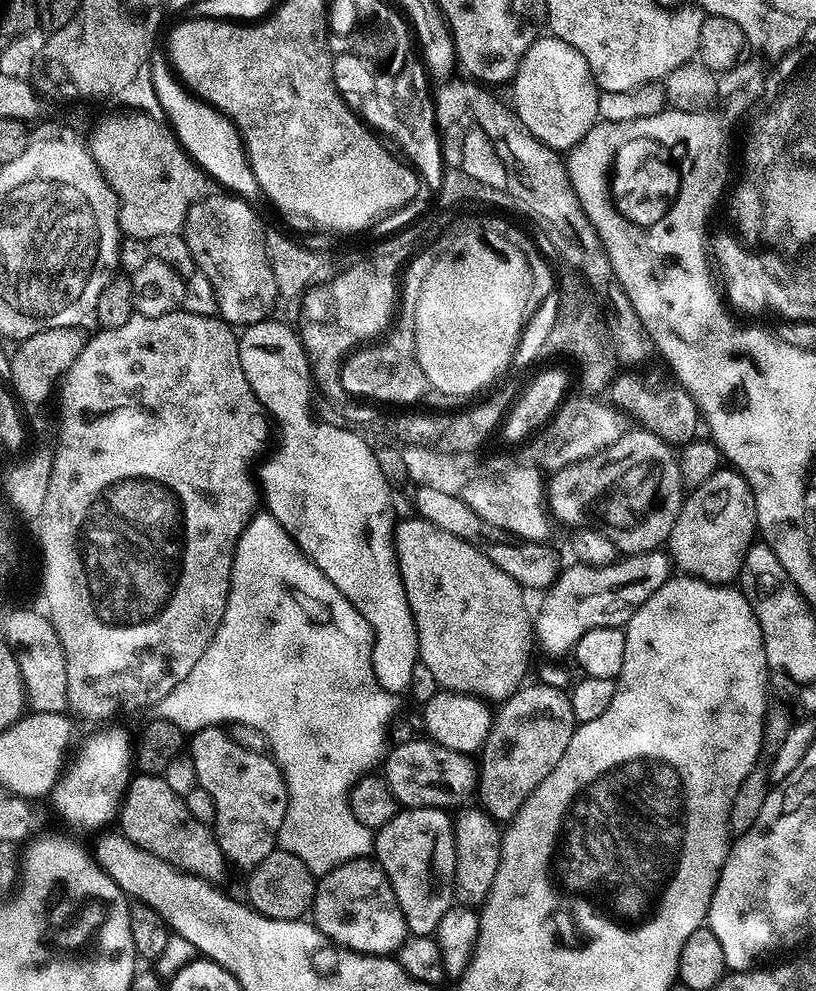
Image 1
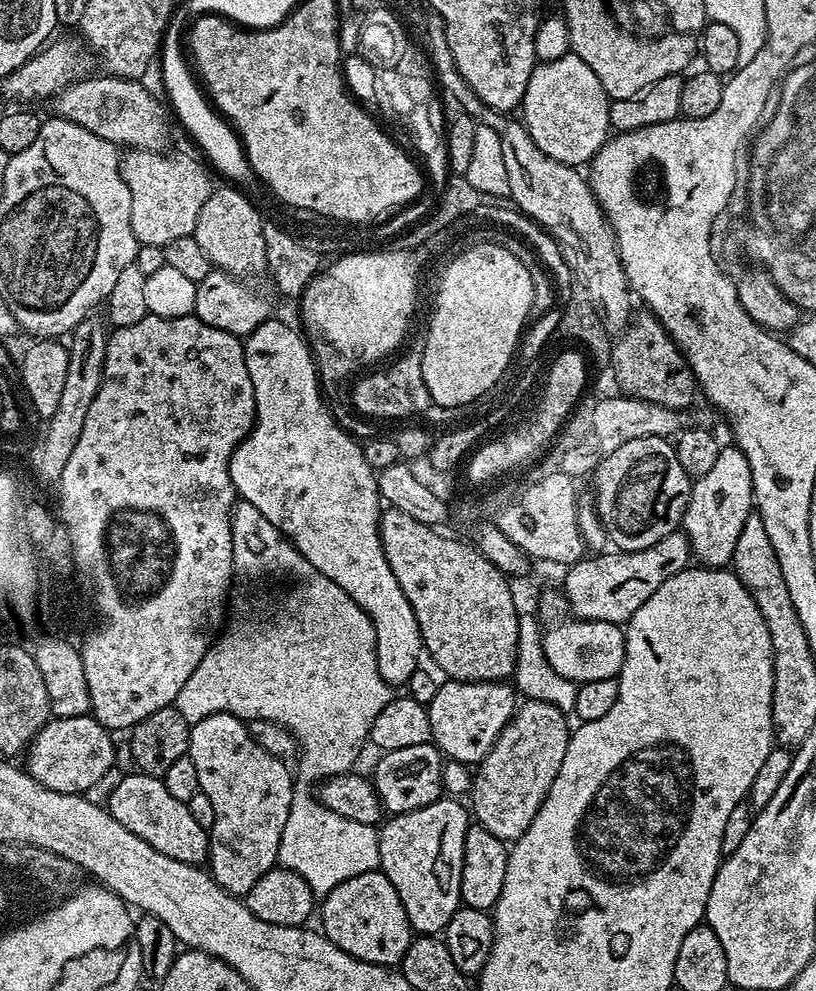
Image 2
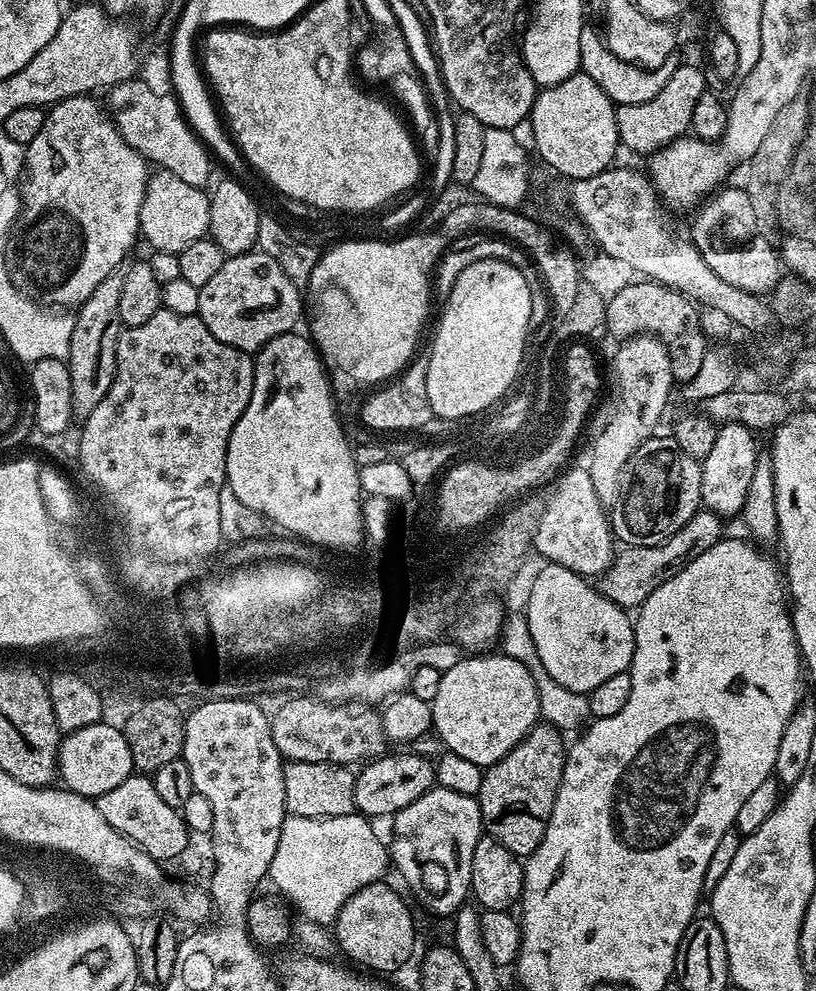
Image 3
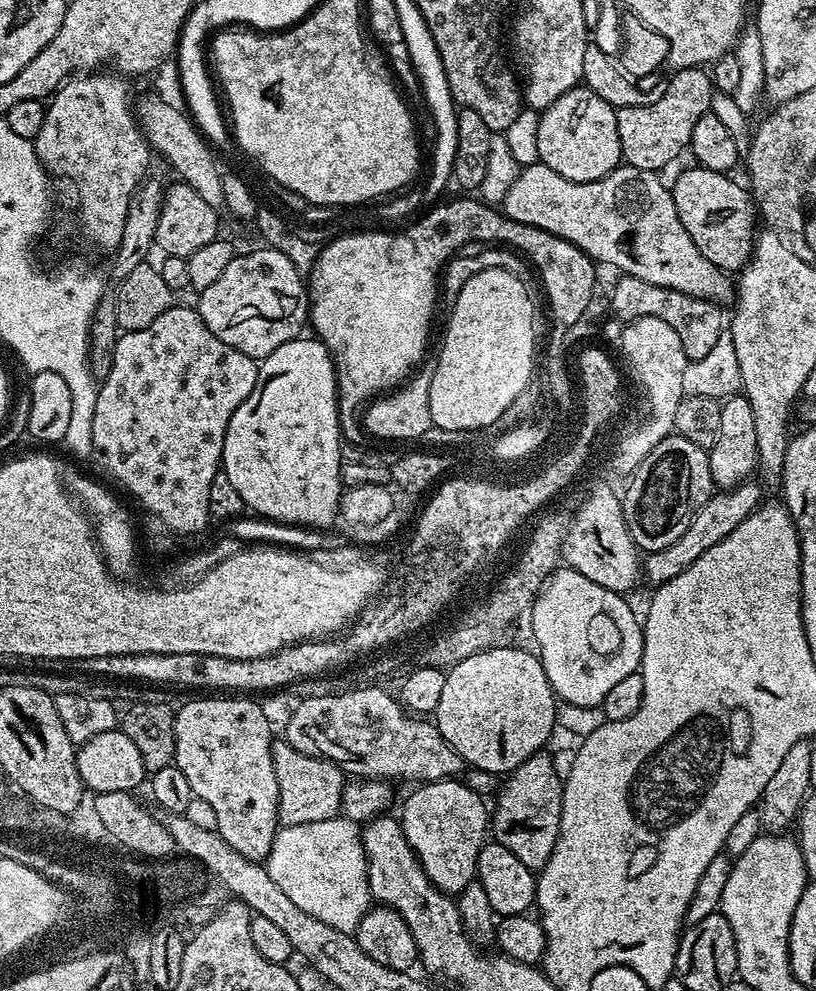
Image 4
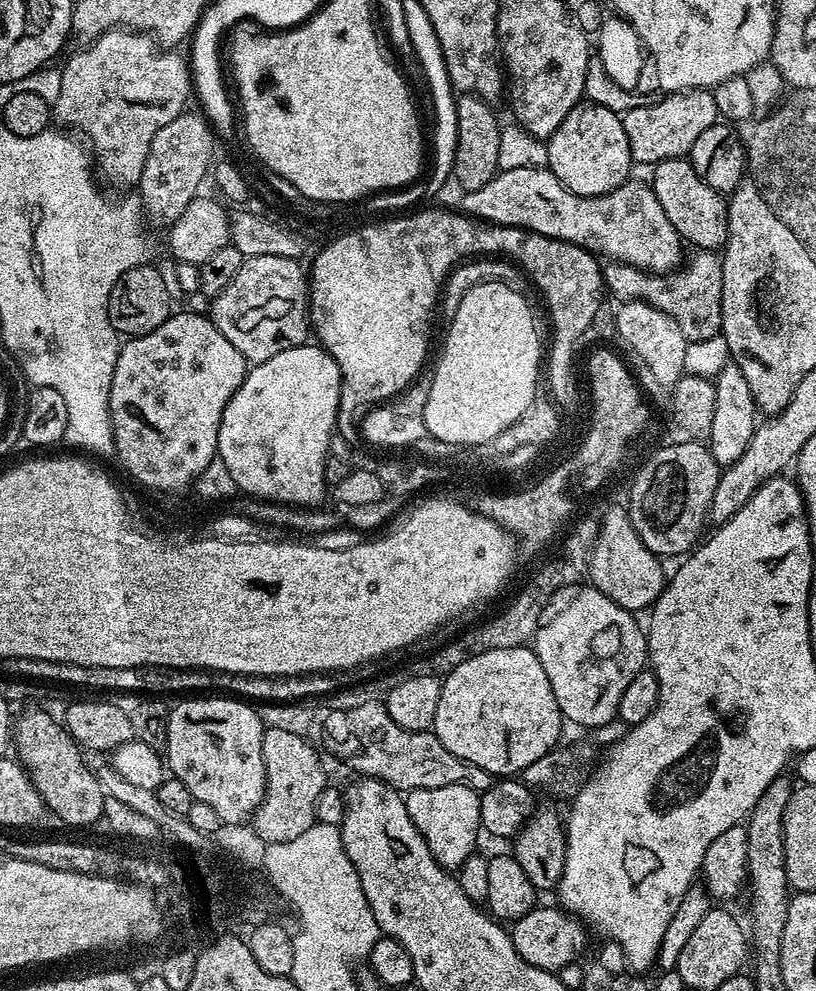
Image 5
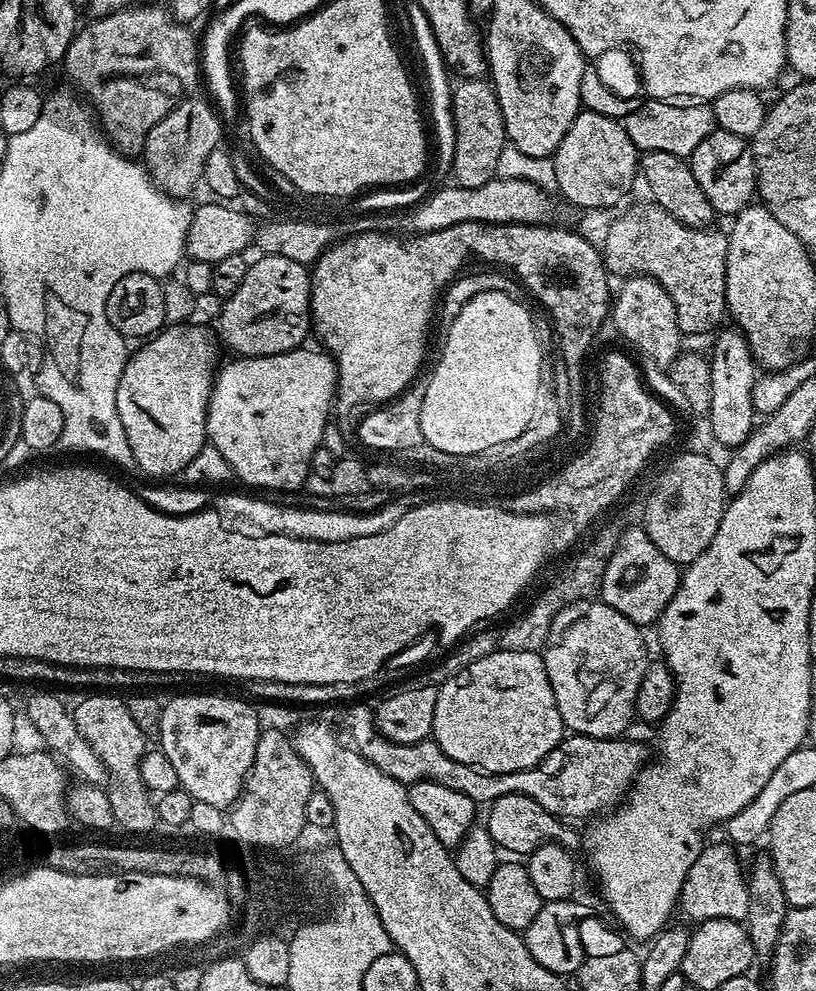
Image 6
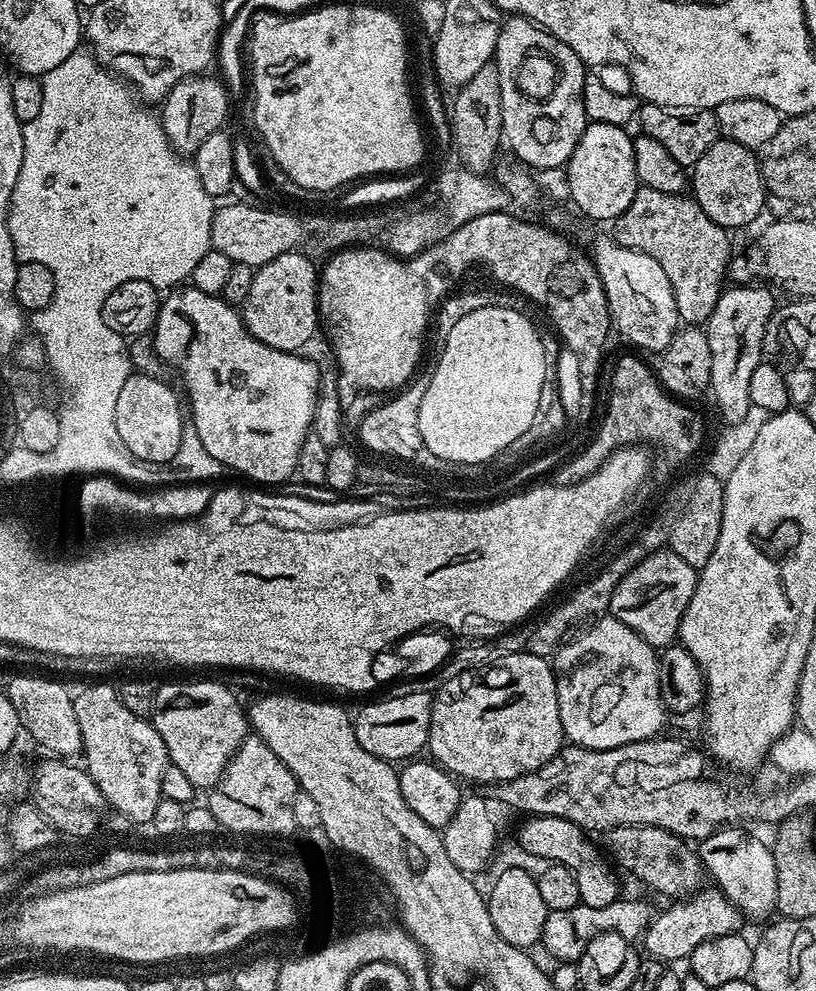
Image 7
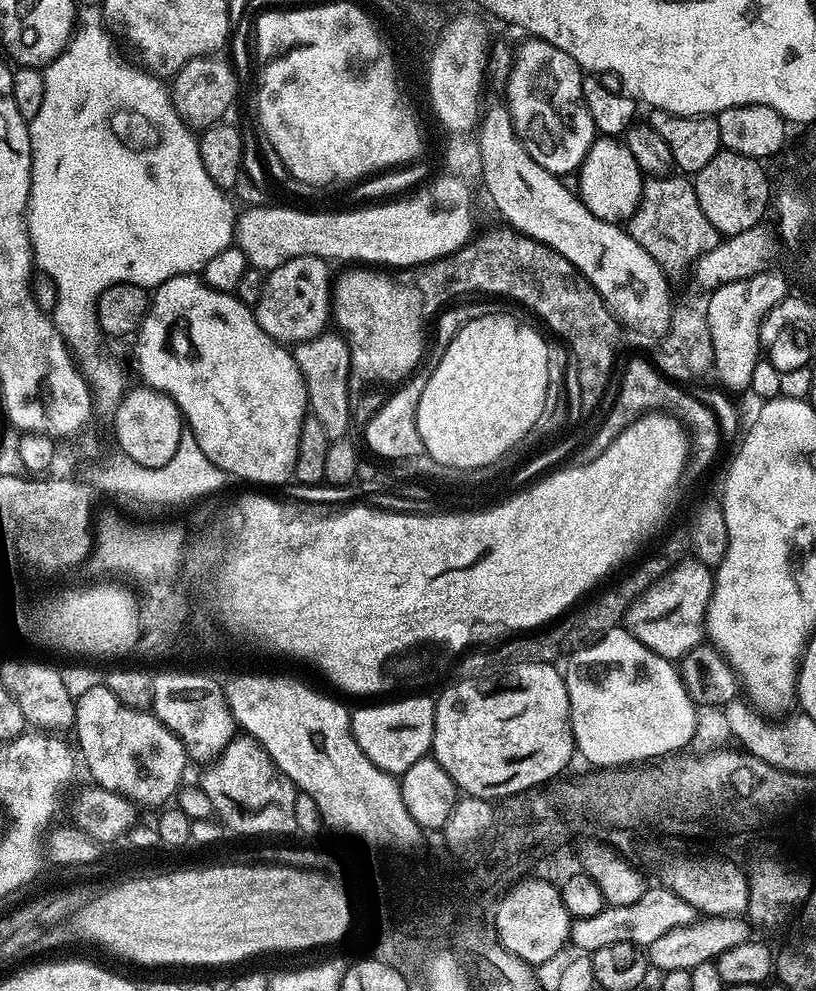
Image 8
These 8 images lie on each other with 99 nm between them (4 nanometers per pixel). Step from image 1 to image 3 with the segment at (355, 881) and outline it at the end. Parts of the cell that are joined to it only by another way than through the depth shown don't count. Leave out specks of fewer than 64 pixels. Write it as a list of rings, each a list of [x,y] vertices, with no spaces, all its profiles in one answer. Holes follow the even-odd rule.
[[[377,882],[362,886],[362,890],[353,894],[346,906],[342,906],[334,925],[334,935],[337,949],[345,952],[353,960],[353,965],[361,964],[356,966],[376,974],[396,972],[411,958],[416,948],[416,920],[407,902],[388,882]]]

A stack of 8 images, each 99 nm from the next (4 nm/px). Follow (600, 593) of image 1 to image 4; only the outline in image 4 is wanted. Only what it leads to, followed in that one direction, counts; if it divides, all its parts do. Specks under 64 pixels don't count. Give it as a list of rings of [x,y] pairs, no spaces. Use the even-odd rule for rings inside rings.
[[[745,482],[735,490],[720,490],[709,496],[696,511],[694,518],[690,518],[690,526],[686,526],[686,534],[682,534],[678,542],[670,542],[670,546],[666,546],[662,551],[650,552],[643,557],[643,579],[648,579],[652,586],[659,586],[670,582],[670,578],[678,578],[678,574],[682,574],[686,566],[698,562],[698,558],[702,558],[702,554],[706,554],[710,546],[718,546],[722,538],[734,534],[734,530],[742,526],[745,518],[757,511],[762,502],[760,492],[762,493],[762,488],[759,483]]]

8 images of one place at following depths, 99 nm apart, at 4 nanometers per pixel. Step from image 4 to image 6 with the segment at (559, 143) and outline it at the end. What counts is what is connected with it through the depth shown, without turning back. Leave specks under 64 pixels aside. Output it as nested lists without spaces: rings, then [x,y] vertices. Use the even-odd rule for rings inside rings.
[[[581,110],[570,122],[570,130],[562,138],[554,153],[556,163],[558,192],[561,192],[576,208],[608,208],[616,204],[632,188],[632,179],[638,176],[638,153],[634,142],[630,142],[630,134],[626,134],[623,123],[619,119],[606,114],[594,114]]]

